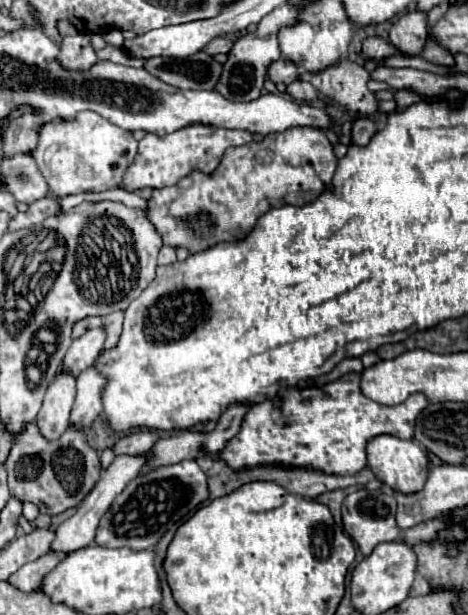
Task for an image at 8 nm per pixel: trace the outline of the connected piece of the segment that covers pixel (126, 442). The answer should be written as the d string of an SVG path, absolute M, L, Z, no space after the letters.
M135 430L129 436L123 436L115 446L115 454L141 454L147 452L155 442L159 440L159 436L151 430Z

